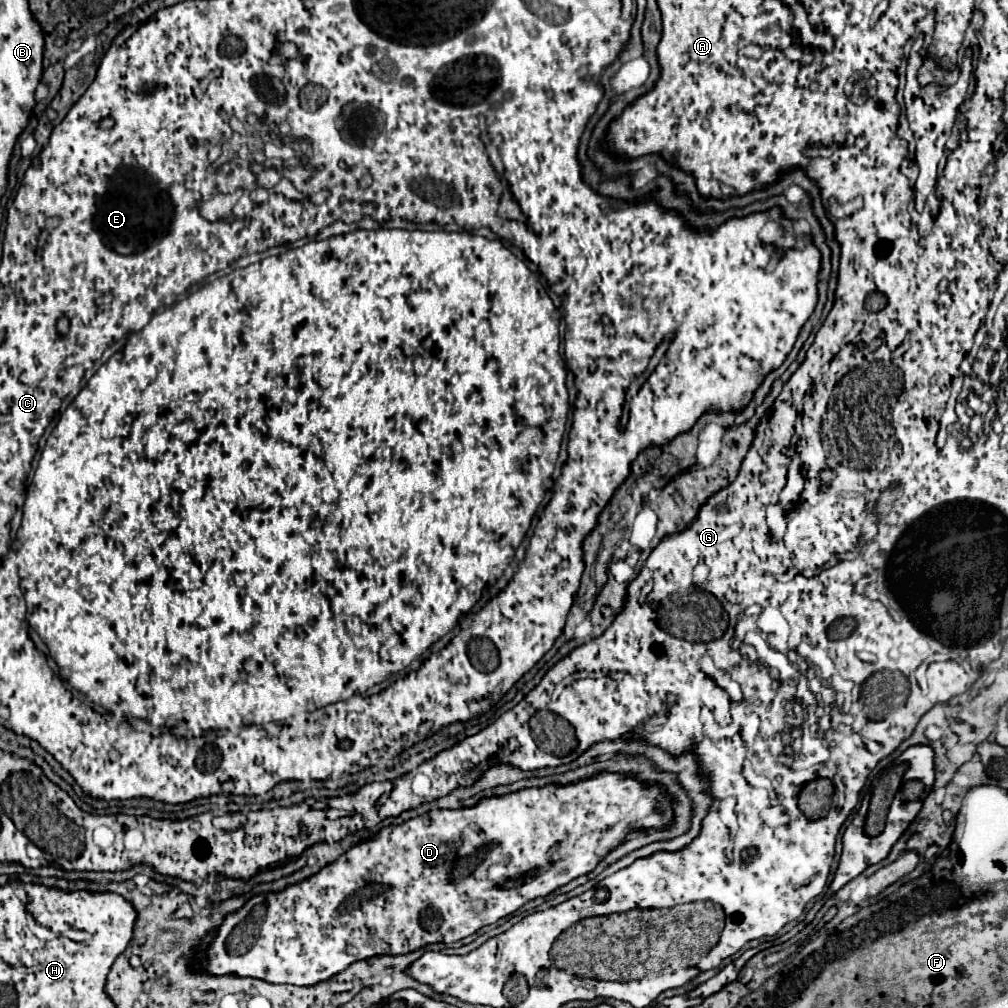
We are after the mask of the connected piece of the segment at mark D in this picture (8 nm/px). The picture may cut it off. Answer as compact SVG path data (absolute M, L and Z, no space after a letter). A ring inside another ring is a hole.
M601 771L599 775L593 775L589 779L575 781L575 783L569 783L569 785L551 783L551 785L545 785L545 787L525 787L525 789L519 789L519 791L509 793L509 795L483 797L473 807L435 809L435 811L427 813L429 825L425 823L425 815L413 817L413 819L409 819L409 821L405 821L401 825L387 825L381 831L377 831L371 839L353 845L347 853L343 853L337 861L325 865L319 873L315 873L315 875L311 875L311 877L307 877L307 879L303 879L299 883L287 885L279 893L255 895L239 911L227 913L223 923L219 925L213 941L207 947L197 945L193 949L193 959L189 961L189 969L195 971L195 973L203 971L203 973L209 973L209 975L215 975L215 977L237 975L237 977L261 979L261 981L267 981L267 983L291 983L291 985L299 985L299 987L311 987L311 985L327 981L333 975L345 971L355 961L363 961L363 959L377 957L377 955L405 955L405 953L413 953L413 951L417 951L417 949L421 949L425 945L431 945L431 943L455 943L455 941L459 941L459 939L463 939L467 935L473 935L483 925L493 925L499 919L511 915L513 911L523 907L527 901L531 901L535 897L545 897L545 895L553 893L555 889L567 885L575 877L589 875L609 851L617 849L625 841L627 833L631 833L631 831L655 831L655 829L661 831L665 827L671 827L673 821L675 821L673 803L675 803L675 797L673 797L673 793L669 793L669 789L663 783L647 785L645 781L639 781L637 777L633 777L633 773ZM495 865L499 865L501 871L491 871ZM535 869L539 869L539 873L535 877L525 879L525 883L521 887L517 887L517 889L499 889L497 887L507 879L515 879L515 877L525 875L525 873L535 871ZM477 901L483 903L481 911L475 909Z

